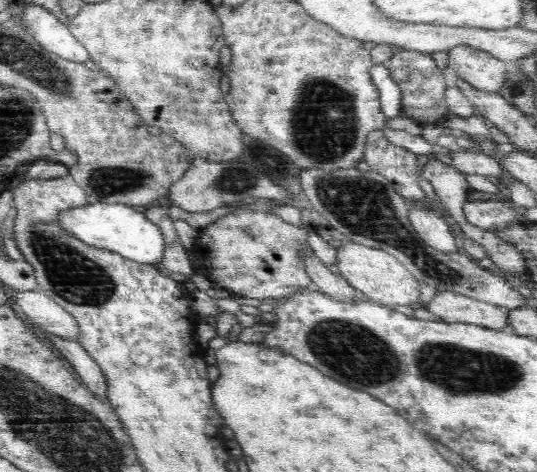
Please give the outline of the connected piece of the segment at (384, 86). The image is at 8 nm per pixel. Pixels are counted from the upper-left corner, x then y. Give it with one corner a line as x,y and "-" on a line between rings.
384,64
371,66
373,84
376,84
378,98
381,101
381,111
386,120
401,114
401,90
393,77
390,76
389,68

